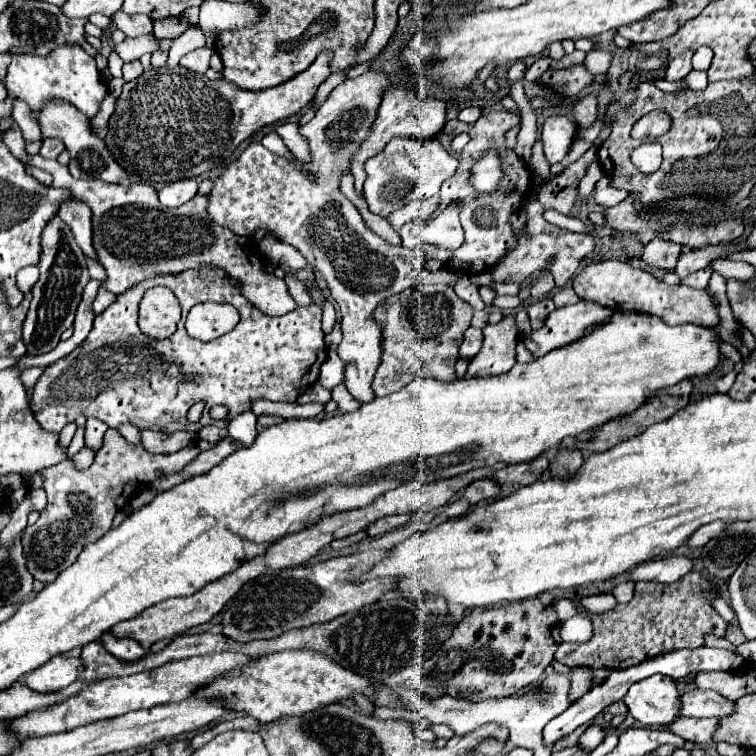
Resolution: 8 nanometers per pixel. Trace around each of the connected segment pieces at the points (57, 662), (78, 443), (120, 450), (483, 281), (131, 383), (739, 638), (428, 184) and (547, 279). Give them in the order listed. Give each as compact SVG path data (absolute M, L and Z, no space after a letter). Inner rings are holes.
M54 657L50 663L46 663L42 669L36 669L34 673L28 673L24 677L26 687L30 687L36 693L54 693L78 679L84 665L80 659L68 659L68 657Z
M79 427L76 430L76 433L70 443L70 445L66 448L66 454L71 459L78 451L84 447L84 433L85 428Z
M108 429L104 435L104 445L88 469L78 471L72 461L62 461L44 469L42 475L46 479L44 489L48 493L48 505L40 513L40 519L32 527L26 527L22 537L28 571L38 581L54 581L60 571L68 569L76 561L88 543L98 541L104 533L110 531L112 519L126 505L128 493L134 493L134 490L142 487L139 485L148 485L158 477L180 471L208 447L212 445L198 439L198 443L186 445L172 455L152 455L144 451L142 445L128 443L118 433L118 429Z
M484 271L484 273L470 275L470 281L472 281L472 285L476 285L476 287L492 287L492 285L494 285L492 271Z
M220 268L188 270L142 281L134 289L118 295L116 303L96 317L94 329L82 345L68 357L46 367L34 385L30 411L50 433L60 433L60 429L80 413L102 419L108 427L132 423L138 429L156 431L158 427L158 431L164 433L180 429L198 433L198 429L206 425L226 425L226 421L212 421L210 407L214 405L226 405L228 419L232 419L248 411L250 403L256 399L296 401L312 385L310 379L316 379L308 373L316 371L322 361L326 361L326 343L320 323L320 301L324 297L322 293L310 293L310 297L314 299L310 307L298 307L282 317L268 317L240 295L238 285L230 283ZM156 285L168 287L182 307L176 333L164 341L148 339L138 327L138 305L144 293ZM204 301L238 307L242 319L230 335L208 343L188 337L184 329L186 315L190 307ZM202 399L206 401L202 419L190 423L186 417L188 409Z
M734 623L734 625L728 625L726 639L736 646L742 644L747 640L741 632L738 623Z
M402 137L392 139L382 153L378 153L376 157L370 157L370 159L366 161L368 179L366 179L366 183L364 183L364 197L366 197L366 201L368 201L370 211L372 211L374 215L378 215L378 217L388 217L392 211L402 209L404 205L408 205L408 203L412 203L412 201L416 201L416 199L428 199L428 197L432 197L434 193L440 191L440 185L442 185L448 177L452 177L452 175L456 173L458 163L460 163L458 157L452 157L452 155L440 145L438 139L424 141L424 143L420 143L420 141L416 141L416 139L402 139Z
M544 273L544 275L532 285L532 299L542 299L542 297L546 297L550 291L554 291L554 279L550 277L550 273Z

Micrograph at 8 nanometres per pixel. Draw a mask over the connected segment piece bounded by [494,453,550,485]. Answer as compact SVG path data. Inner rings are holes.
M542 453L542 457L536 457L534 461L528 461L528 463L518 463L518 465L506 465L502 469L496 471L494 479L500 483L500 485L506 485L506 483L516 483L516 485L530 485L534 481L538 481L544 471L548 469L550 461L548 461L548 455Z

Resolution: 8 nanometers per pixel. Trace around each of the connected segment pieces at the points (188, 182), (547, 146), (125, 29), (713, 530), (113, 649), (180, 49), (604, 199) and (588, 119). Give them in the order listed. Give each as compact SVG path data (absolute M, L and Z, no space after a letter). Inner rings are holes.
M182 179L176 183L168 183L158 191L158 199L166 207L180 207L188 203L198 191L198 183L194 179Z
M548 117L544 121L542 143L544 143L544 155L548 163L558 163L568 155L576 131L578 127L568 117Z
M118 11L110 19L128 37L138 37L138 35L144 35L144 33L152 33L152 21L146 15L126 15L126 13Z
M714 521L714 523L702 525L698 531L694 531L694 533L692 533L692 537L688 537L686 545L688 545L688 547L692 547L692 549L694 549L694 547L704 547L712 537L720 535L724 527L726 527L726 523L724 523L724 521Z
M104 633L102 643L120 661L138 661L148 655L148 651L136 645L132 639L114 639L112 633Z
M188 29L182 37L178 37L178 39L172 43L172 47L170 47L170 51L168 51L168 67L178 65L178 61L180 61L182 55L204 47L204 45L206 45L204 39L206 39L206 37L202 37L202 31L198 31L198 29Z
M602 177L598 183L596 183L596 189L594 189L594 199L598 205L602 205L604 209L608 207L614 207L618 205L628 193L626 191L618 191L610 185L610 179L608 177Z
M588 95L584 99L580 99L574 107L572 107L572 113L574 113L574 121L578 127L590 127L596 119L596 113L598 113L598 105L596 105L596 97Z

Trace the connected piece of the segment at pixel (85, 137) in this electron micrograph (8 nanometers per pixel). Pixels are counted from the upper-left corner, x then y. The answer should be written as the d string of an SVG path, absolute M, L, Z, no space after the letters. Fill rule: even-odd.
M50 101L50 103L42 105L42 113L38 115L38 125L42 131L42 139L60 137L64 141L66 149L72 155L72 159L70 159L72 171L70 173L74 179L102 179L106 183L118 183L120 179L128 177L128 173L112 159L102 137L94 135L90 131L88 117L82 111L74 109L74 105L70 105L68 101Z

